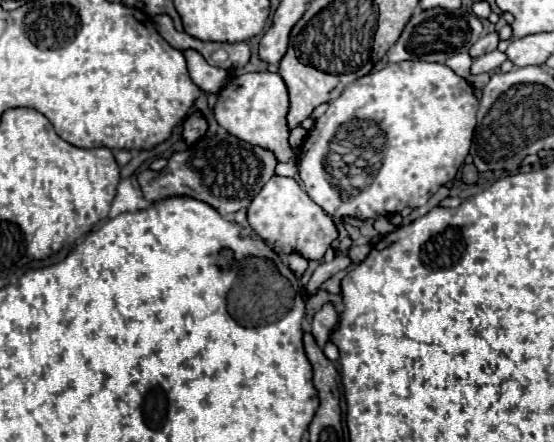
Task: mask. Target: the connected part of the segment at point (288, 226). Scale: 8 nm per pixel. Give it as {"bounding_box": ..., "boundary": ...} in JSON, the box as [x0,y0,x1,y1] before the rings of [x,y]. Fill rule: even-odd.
{"bounding_box":[247,175,339,261],"boundary":[[[273,175],[271,181],[267,181],[267,185],[247,207],[247,223],[255,235],[259,235],[275,249],[277,255],[299,253],[307,261],[321,261],[325,251],[339,237],[333,219],[317,203],[313,203],[291,177]]]}

